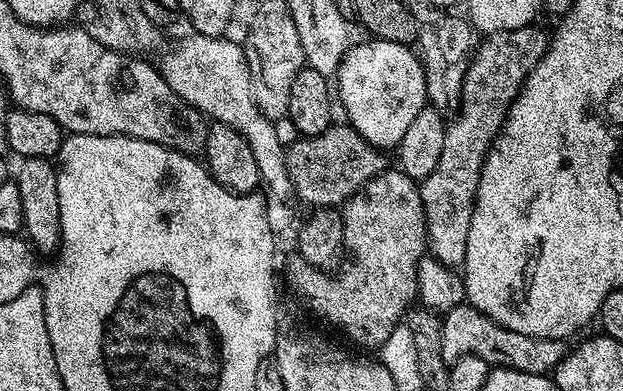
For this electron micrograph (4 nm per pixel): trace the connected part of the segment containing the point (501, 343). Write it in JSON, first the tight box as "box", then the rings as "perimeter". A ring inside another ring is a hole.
{"box":[441,303,566,375],"perimeter":[[[467,303],[443,314],[441,329],[442,353],[449,363],[457,357],[473,353],[478,355],[478,359],[486,359],[489,367],[548,375],[558,367],[566,352],[565,342],[559,337],[535,337],[522,335],[522,331],[510,331]]]}

